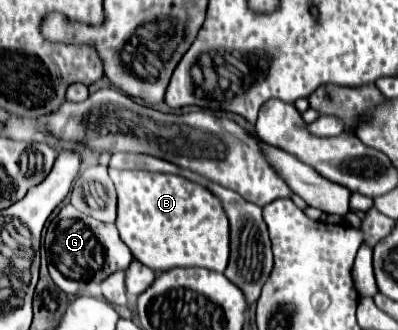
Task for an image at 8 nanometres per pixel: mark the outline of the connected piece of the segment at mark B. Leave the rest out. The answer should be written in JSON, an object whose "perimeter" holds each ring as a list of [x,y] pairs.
{"perimeter":[[[111,168],[117,170],[110,170],[110,178],[116,186],[116,194],[118,194],[118,216],[116,216],[116,228],[120,232],[120,238],[122,242],[130,248],[132,256],[146,264],[148,268],[152,268],[154,272],[164,272],[164,270],[170,270],[170,268],[176,268],[176,266],[202,266],[202,268],[208,268],[208,270],[216,270],[216,272],[224,272],[226,264],[228,264],[228,218],[224,214],[224,208],[220,204],[220,200],[216,196],[212,196],[212,192],[208,192],[204,186],[196,184],[196,182],[190,182],[182,176],[174,176],[174,174],[158,174],[158,172],[144,172],[144,170],[120,170],[119,168]]]}

